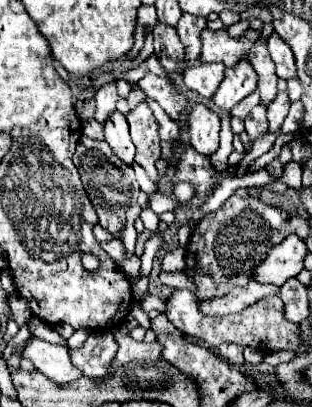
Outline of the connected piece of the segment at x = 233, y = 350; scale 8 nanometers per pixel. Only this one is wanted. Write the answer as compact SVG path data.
M223 343L219 345L219 355L233 367L243 367L245 359L243 359L243 347L231 345L231 343Z

